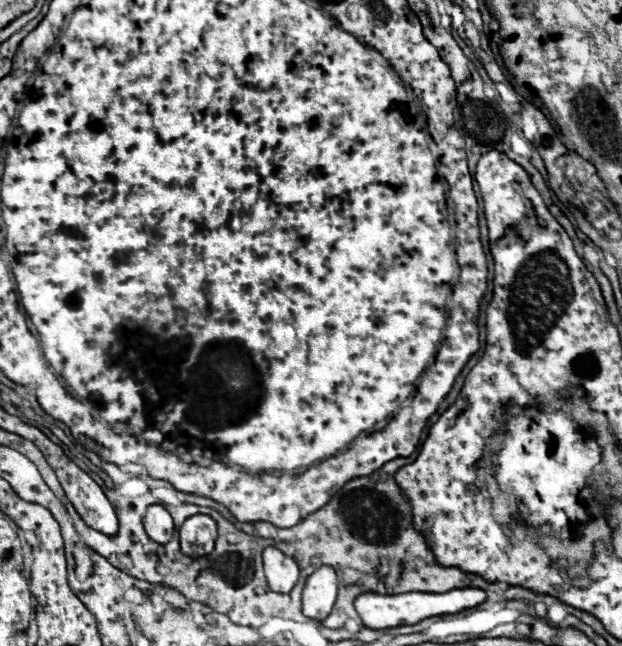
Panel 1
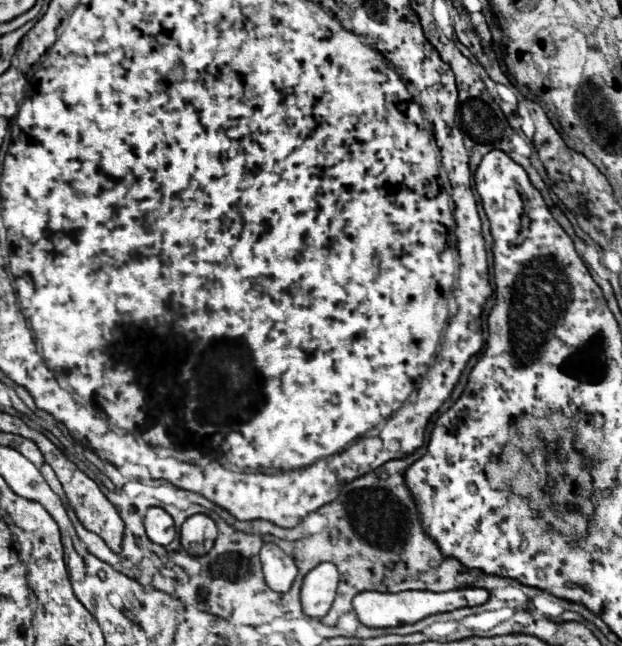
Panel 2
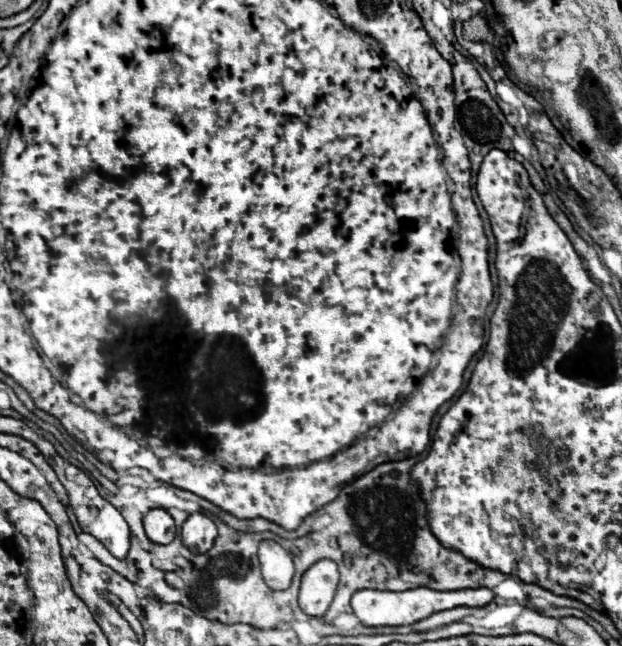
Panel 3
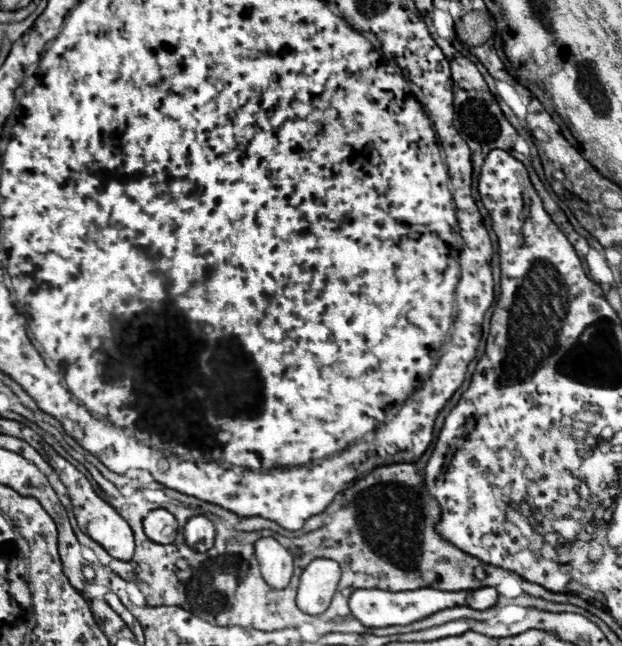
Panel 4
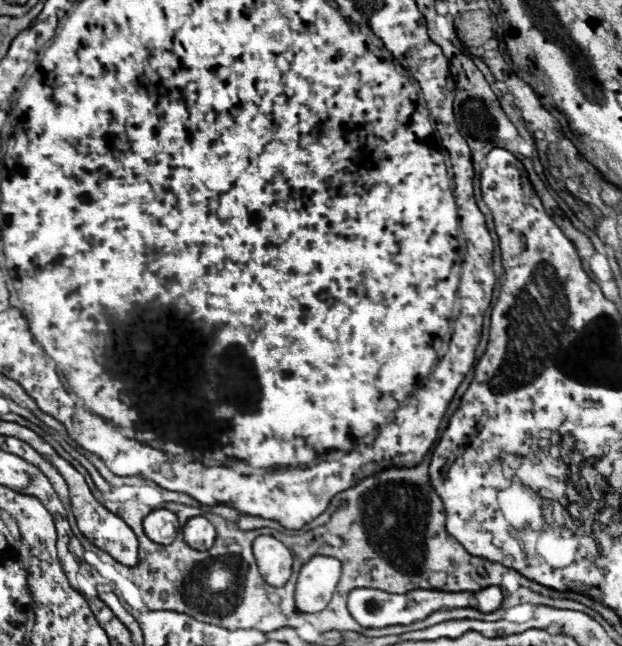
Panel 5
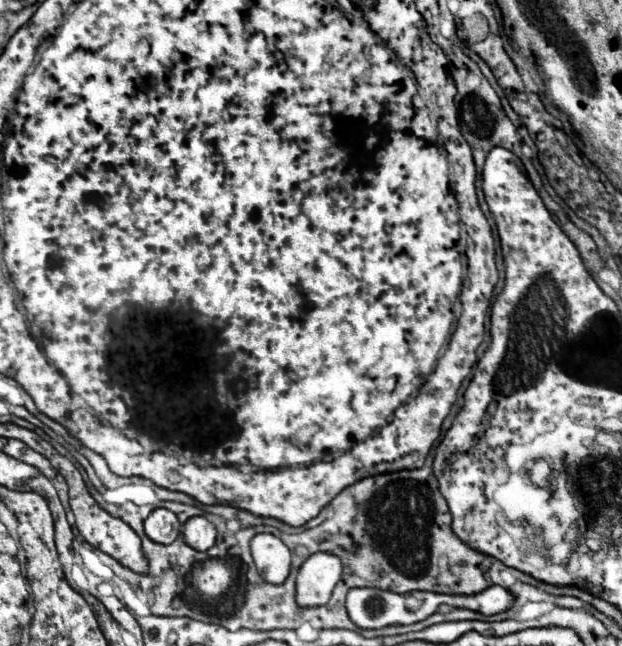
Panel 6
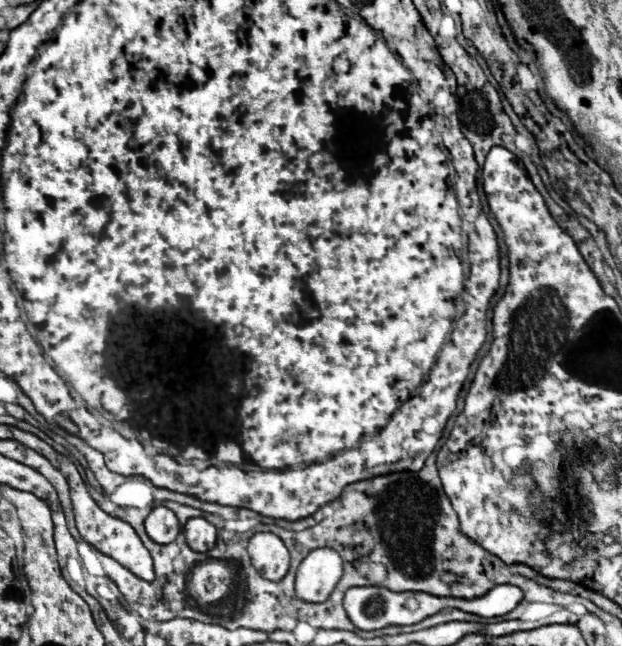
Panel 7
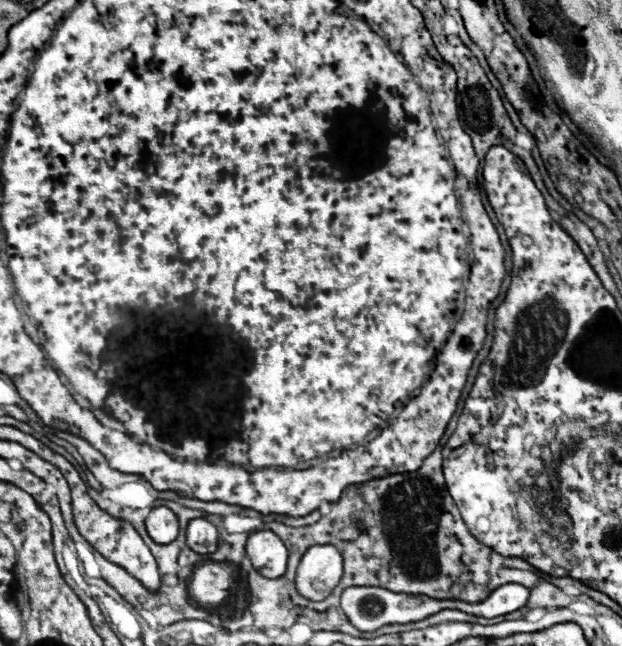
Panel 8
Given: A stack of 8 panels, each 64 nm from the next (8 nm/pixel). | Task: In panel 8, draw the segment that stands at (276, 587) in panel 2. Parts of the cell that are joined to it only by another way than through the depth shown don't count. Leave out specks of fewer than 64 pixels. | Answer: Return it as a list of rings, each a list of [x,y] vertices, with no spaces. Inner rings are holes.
[[[252,532],[246,542],[246,554],[252,560],[252,566],[266,578],[280,578],[286,572],[288,550],[282,540],[270,532]]]

